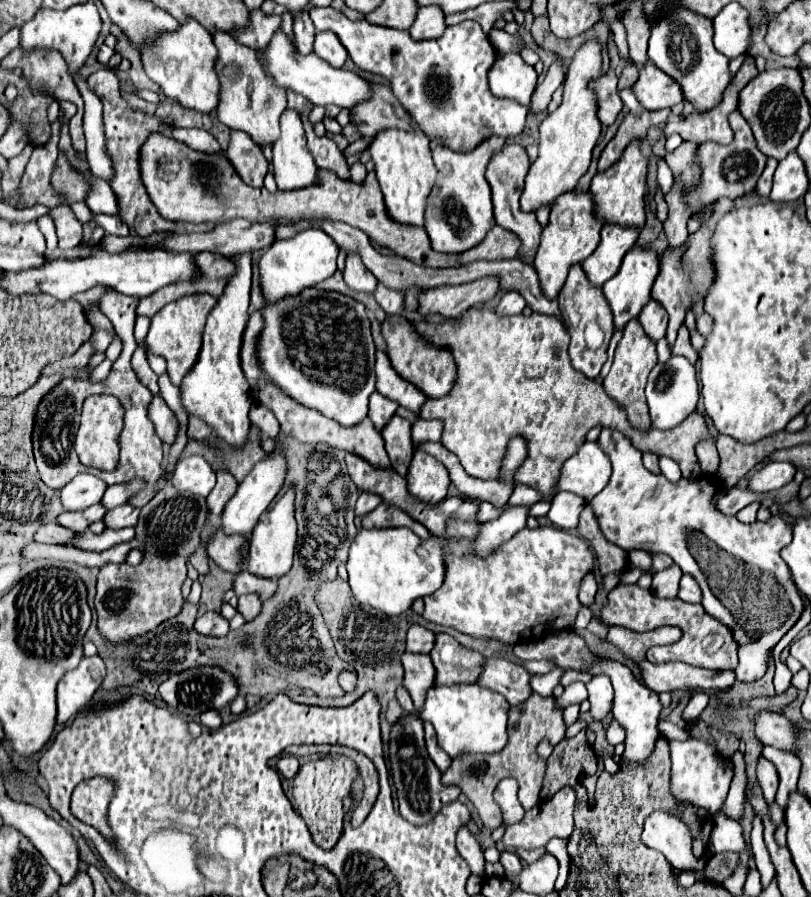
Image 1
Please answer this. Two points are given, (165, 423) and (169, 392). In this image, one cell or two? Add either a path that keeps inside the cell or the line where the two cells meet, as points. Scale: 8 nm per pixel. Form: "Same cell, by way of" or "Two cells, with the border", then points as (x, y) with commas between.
Two cells, with the border (158, 394), (174, 411), (183, 429)

